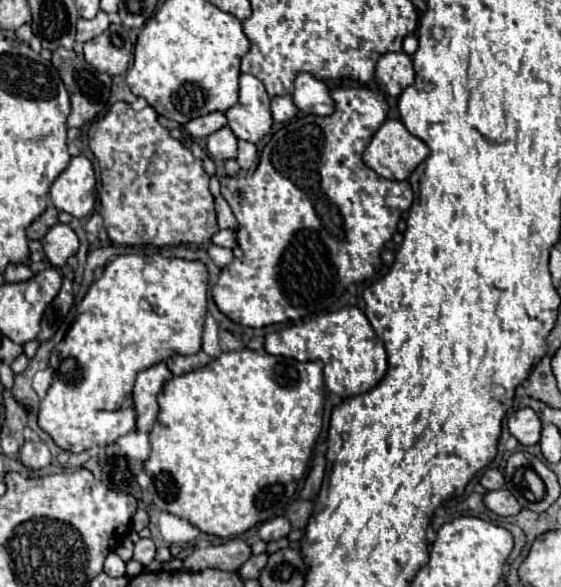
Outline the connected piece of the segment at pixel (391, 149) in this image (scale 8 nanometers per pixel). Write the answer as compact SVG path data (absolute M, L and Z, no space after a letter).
M387 119L379 131L373 135L371 143L367 145L365 153L363 153L363 161L367 167L371 167L377 175L385 177L385 179L399 179L405 181L409 179L409 175L413 173L413 169L429 155L429 147L419 139L413 137L405 125L399 119Z

